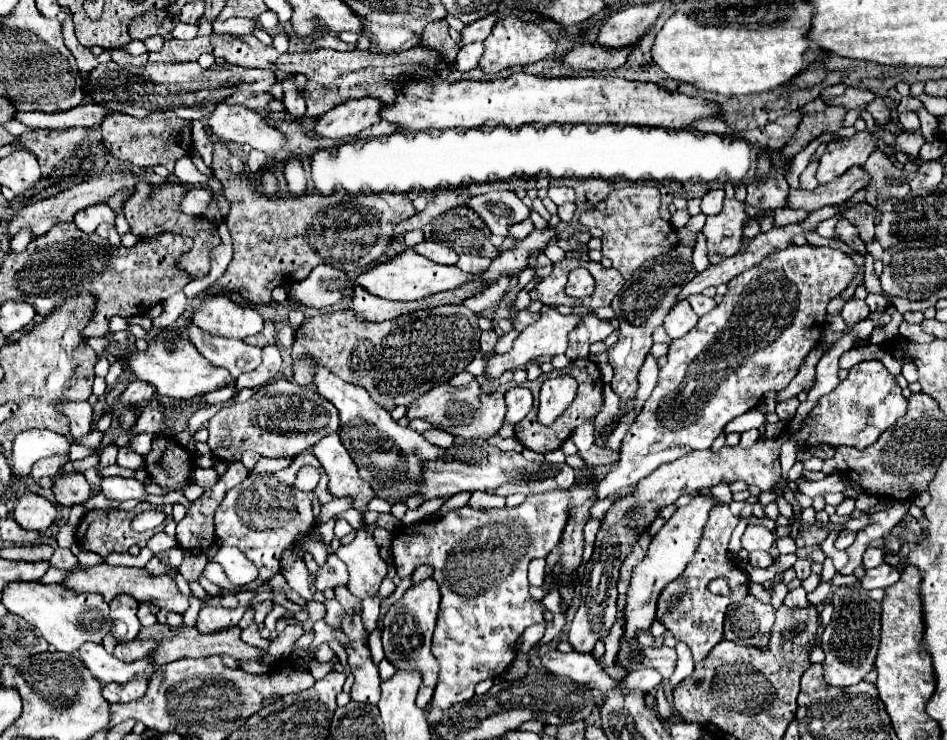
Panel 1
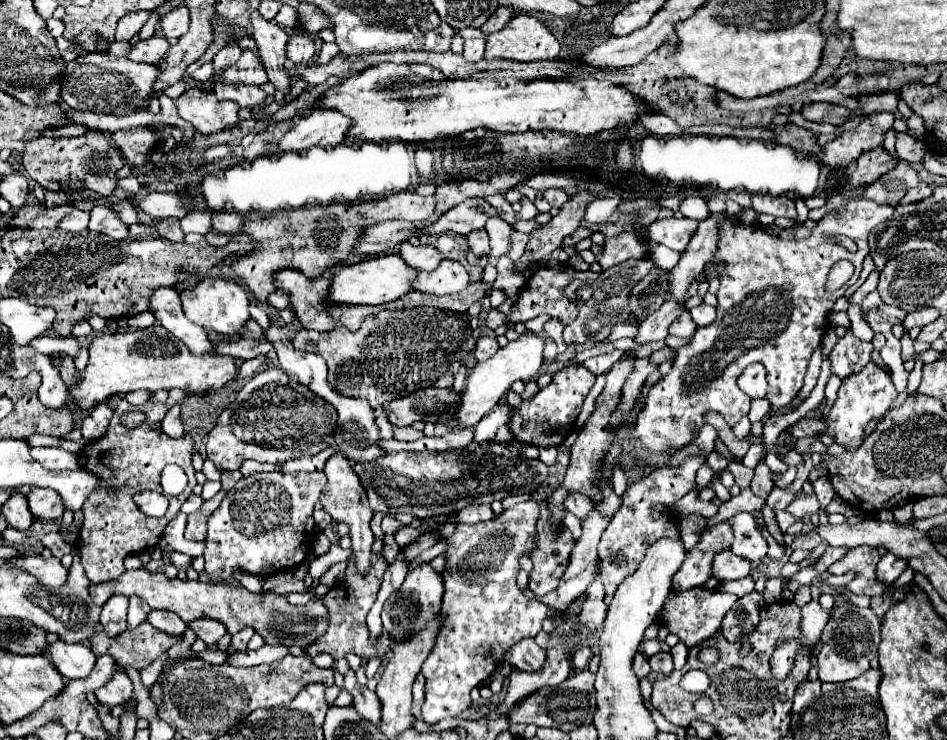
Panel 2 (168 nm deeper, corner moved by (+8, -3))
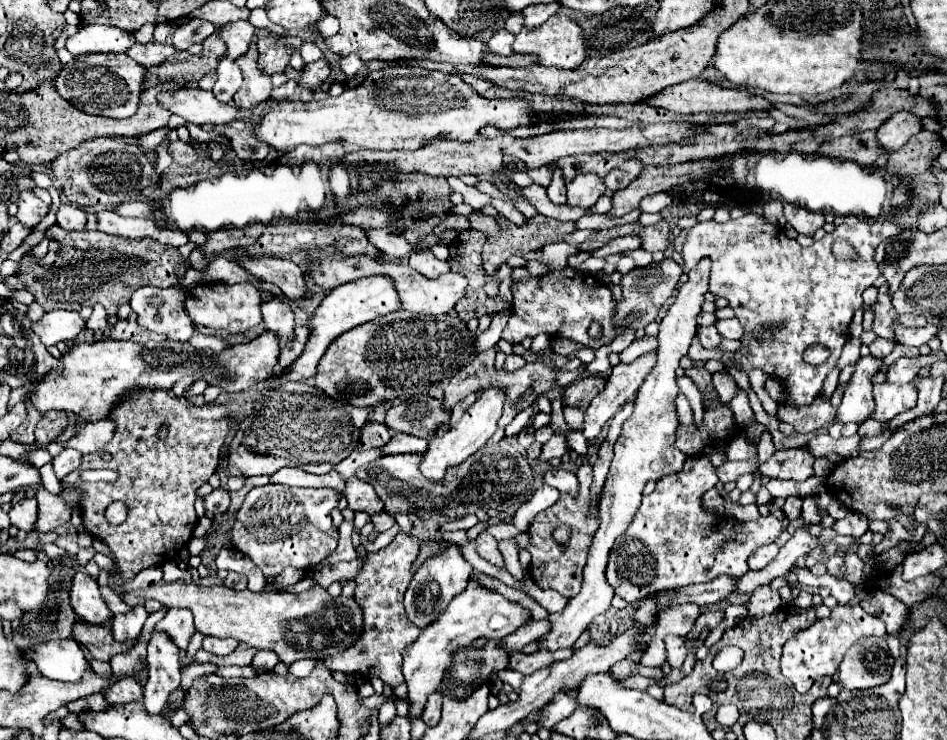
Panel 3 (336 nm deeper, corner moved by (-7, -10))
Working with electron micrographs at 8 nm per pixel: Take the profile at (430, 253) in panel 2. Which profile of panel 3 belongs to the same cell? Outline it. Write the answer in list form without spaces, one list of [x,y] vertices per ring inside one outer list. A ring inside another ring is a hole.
[[[414,251],[410,257],[410,267],[422,273],[428,279],[438,279],[440,275],[448,273],[450,267],[446,261],[438,261],[430,251]]]

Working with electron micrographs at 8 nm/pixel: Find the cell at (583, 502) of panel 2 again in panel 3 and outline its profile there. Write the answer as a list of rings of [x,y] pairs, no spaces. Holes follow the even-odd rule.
[[[550,469],[550,471],[546,471],[544,481],[546,481],[550,487],[558,489],[560,493],[572,493],[572,495],[578,493],[578,479],[576,479],[576,475],[570,473],[570,471]]]

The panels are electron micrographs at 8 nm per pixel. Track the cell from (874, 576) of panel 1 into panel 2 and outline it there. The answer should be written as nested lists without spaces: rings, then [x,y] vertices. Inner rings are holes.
[[[887,552],[887,554],[879,560],[879,564],[877,564],[877,580],[889,586],[889,584],[893,584],[893,582],[897,580],[897,576],[899,576],[905,568],[907,568],[907,562],[905,562],[905,560],[901,560],[901,558],[893,556],[891,552]]]

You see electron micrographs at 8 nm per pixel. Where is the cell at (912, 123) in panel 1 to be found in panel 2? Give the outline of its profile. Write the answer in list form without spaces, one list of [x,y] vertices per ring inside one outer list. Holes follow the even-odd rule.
[[[897,132],[897,154],[911,164],[921,164],[921,158],[925,154],[925,144],[915,140],[909,132]]]

